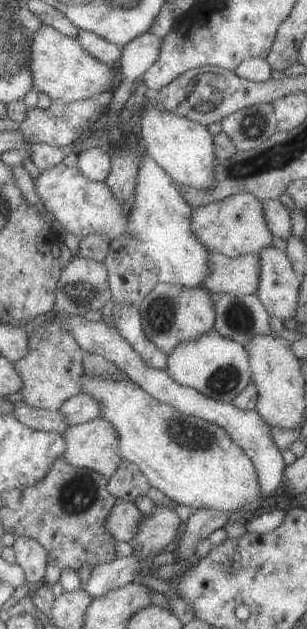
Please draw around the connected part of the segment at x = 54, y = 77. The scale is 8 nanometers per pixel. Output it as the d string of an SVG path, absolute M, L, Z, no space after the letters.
M43 24L34 34L31 46L34 92L47 93L52 101L70 104L92 99L97 94L112 92L122 81L119 69L111 68L93 57L76 38L61 35L55 28Z

